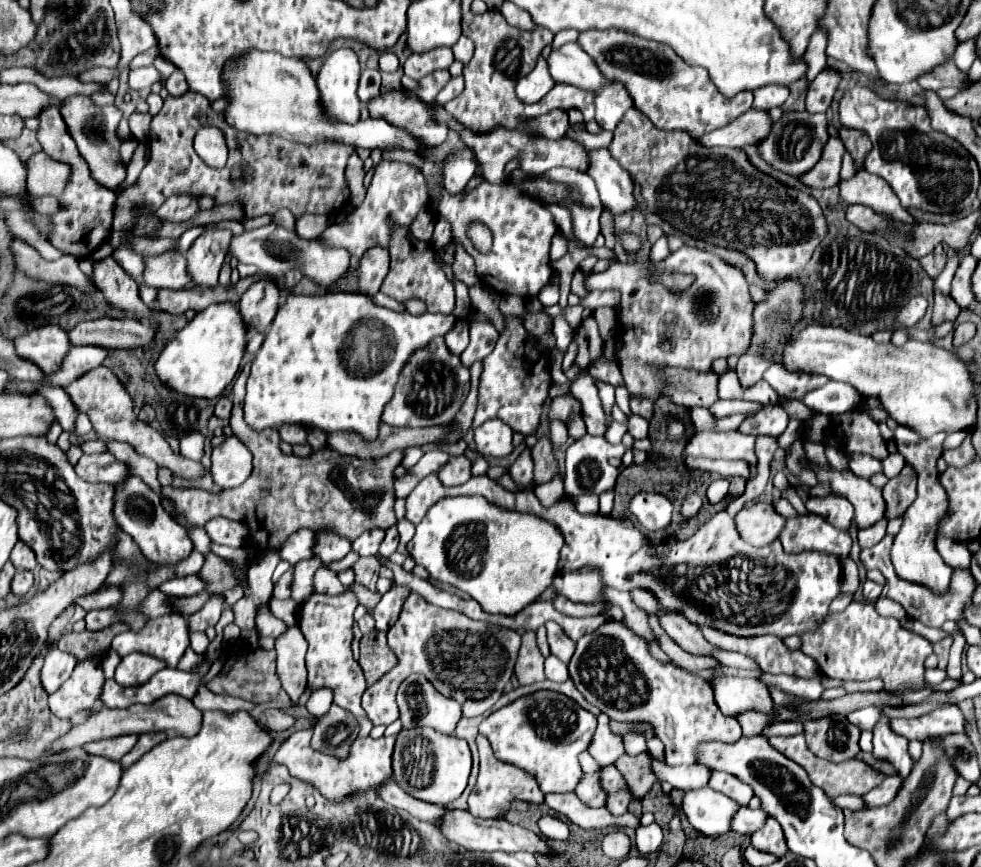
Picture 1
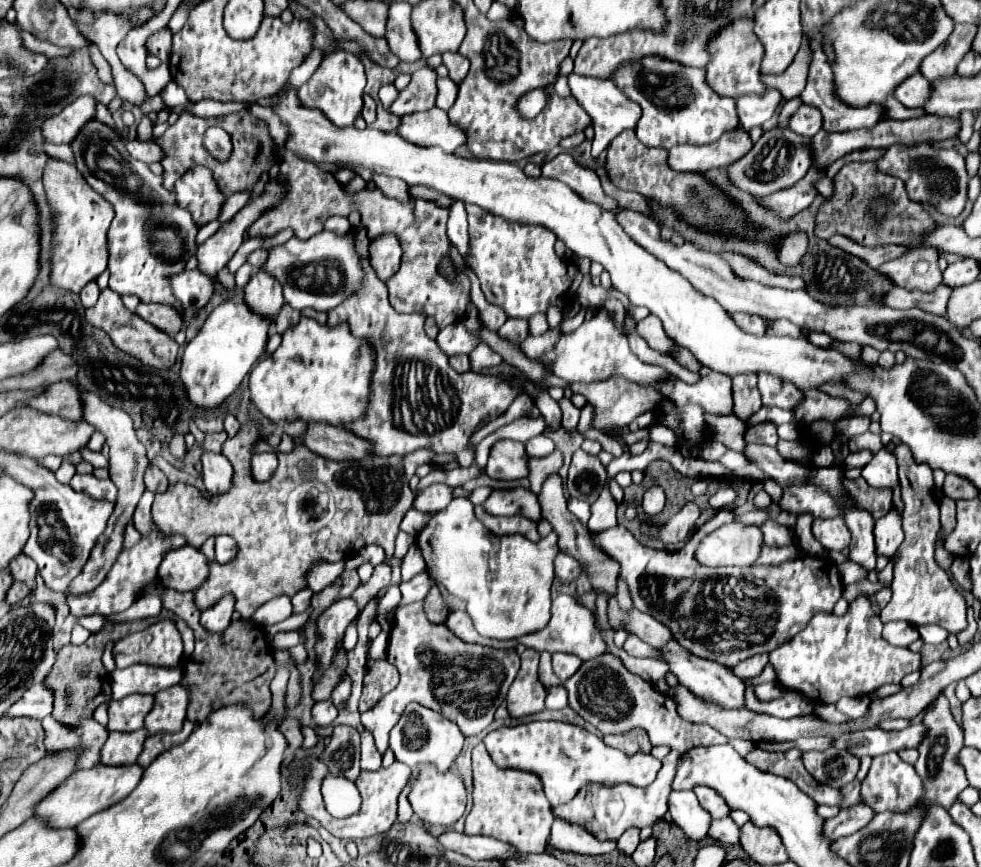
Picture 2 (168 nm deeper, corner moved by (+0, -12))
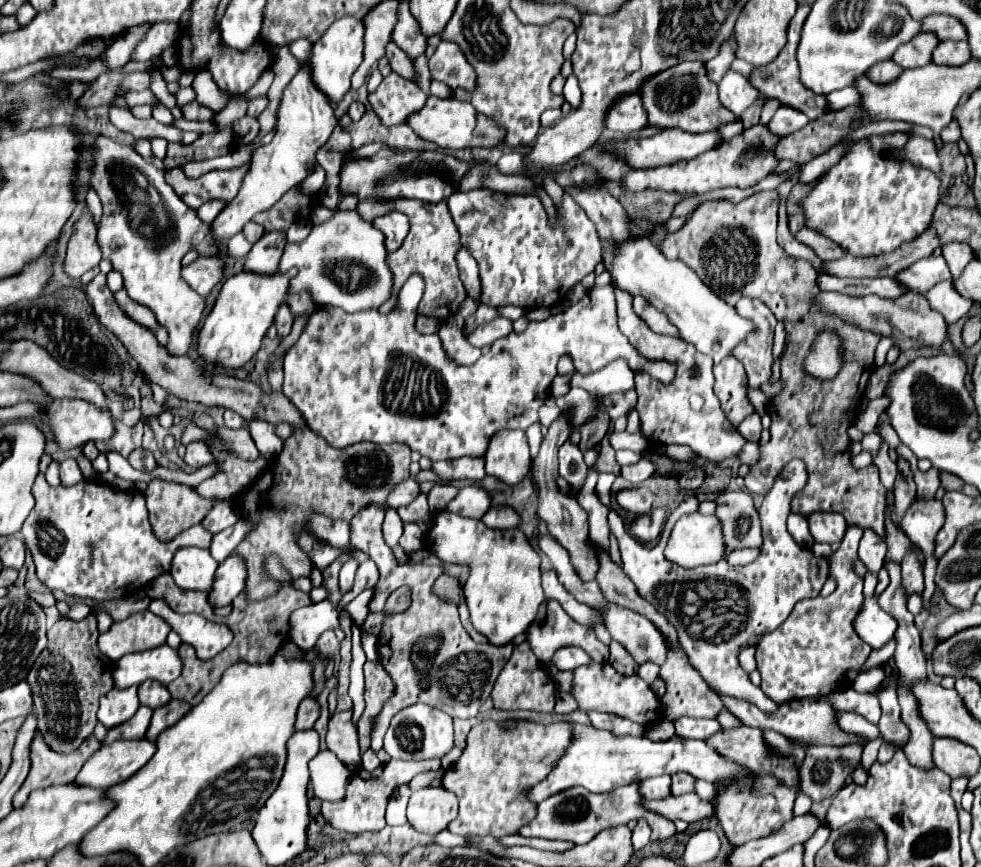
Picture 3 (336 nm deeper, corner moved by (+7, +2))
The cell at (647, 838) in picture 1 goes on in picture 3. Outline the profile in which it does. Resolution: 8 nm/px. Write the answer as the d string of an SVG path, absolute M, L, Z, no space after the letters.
M638 820L636 828L632 830L632 846L634 846L634 850L640 850L648 842L650 842L650 828L648 828L646 820Z

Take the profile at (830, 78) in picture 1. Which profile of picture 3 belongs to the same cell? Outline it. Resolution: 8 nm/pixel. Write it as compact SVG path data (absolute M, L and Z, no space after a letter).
M782 104L776 114L772 116L772 120L768 122L768 128L772 128L776 134L780 136L786 136L788 132L796 132L800 128L804 128L808 124L808 116L804 116L802 112L798 110L792 110L790 106Z

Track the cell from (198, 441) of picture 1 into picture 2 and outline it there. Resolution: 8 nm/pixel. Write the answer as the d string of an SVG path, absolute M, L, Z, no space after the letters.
M173 436L171 442L169 442L169 450L171 450L171 454L173 454L175 458L185 458L187 446L185 446L183 436Z

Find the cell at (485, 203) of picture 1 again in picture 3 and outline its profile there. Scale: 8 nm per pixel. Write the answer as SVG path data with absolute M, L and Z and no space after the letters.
M478 188L470 192L458 190L448 198L448 208L460 232L460 244L470 250L470 254L476 258L480 266L482 304L494 308L508 306L508 304L522 306L522 308L554 306L558 300L562 302L566 298L572 284L580 282L602 260L602 244L592 220L569 194L564 193L562 203L558 210L558 224L556 228L550 228L546 208L542 206L538 196L508 194L490 188Z

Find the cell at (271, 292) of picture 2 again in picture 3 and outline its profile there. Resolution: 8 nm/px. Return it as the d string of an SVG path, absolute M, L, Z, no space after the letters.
M266 232L248 252L244 270L272 276L278 270L284 244L286 244L286 232Z

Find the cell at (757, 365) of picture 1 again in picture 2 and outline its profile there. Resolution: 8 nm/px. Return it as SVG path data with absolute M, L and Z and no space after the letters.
M735 376L733 380L733 414L747 422L759 408L761 408L761 396L757 390L757 378L755 376Z

